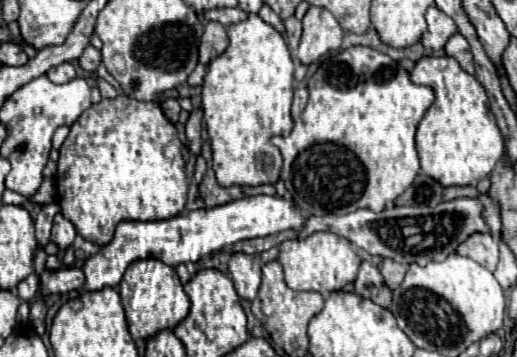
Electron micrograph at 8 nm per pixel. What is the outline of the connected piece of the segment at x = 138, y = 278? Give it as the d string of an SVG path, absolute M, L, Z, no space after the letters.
M152 257L130 263L120 281L120 297L132 339L148 339L162 329L174 329L190 309L190 299L182 289L176 269Z

